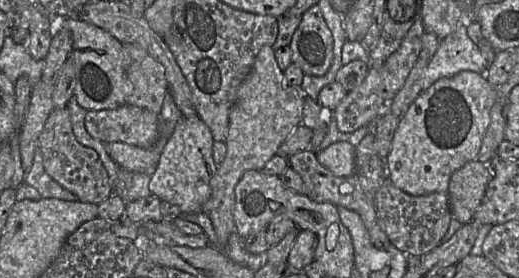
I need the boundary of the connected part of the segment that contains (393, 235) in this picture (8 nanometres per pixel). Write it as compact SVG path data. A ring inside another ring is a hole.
M389 177L376 192L375 208L378 222L390 242L407 256L420 256L437 247L452 218L447 193L413 196L395 187Z

